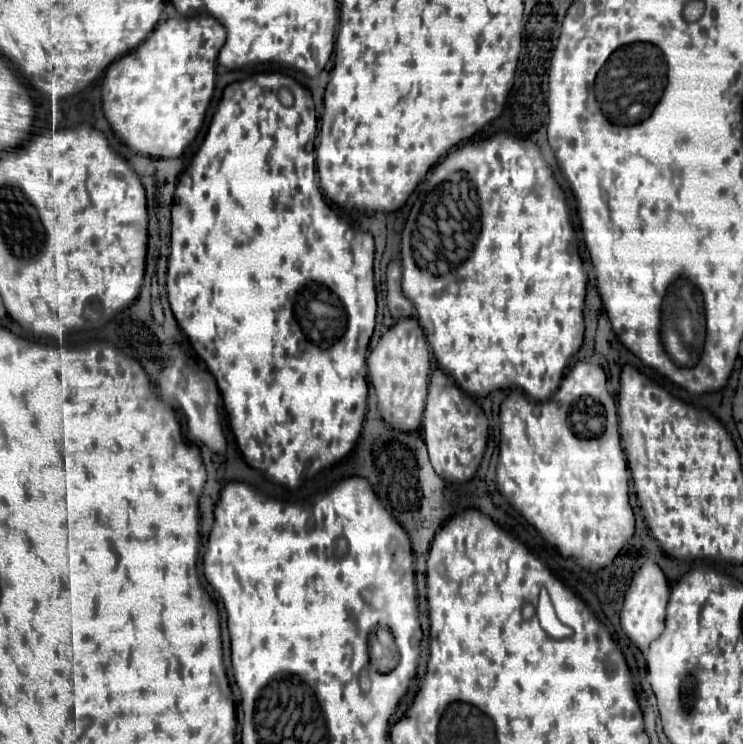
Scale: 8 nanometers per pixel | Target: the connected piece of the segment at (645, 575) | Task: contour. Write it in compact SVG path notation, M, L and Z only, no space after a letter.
M647 560L635 572L635 576L633 576L633 580L629 584L629 590L625 594L623 610L621 610L621 628L639 646L639 650L645 650L651 644L651 640L655 640L663 632L667 600L669 600L667 578L665 578L665 574L663 574L663 570L659 568L657 562Z

